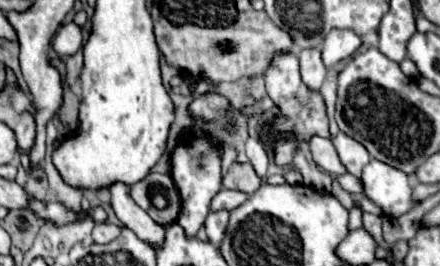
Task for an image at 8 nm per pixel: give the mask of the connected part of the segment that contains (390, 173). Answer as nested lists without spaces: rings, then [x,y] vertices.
[[[370,160],[364,166],[360,180],[364,194],[382,208],[384,216],[400,218],[416,206],[412,198],[410,178],[398,168],[392,168],[380,160]]]

